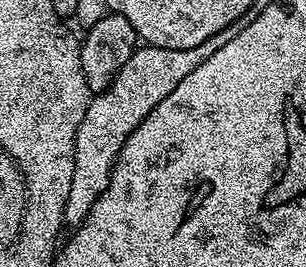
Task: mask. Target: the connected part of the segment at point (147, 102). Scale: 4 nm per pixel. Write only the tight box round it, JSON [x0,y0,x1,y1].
[65,27,236,225]

